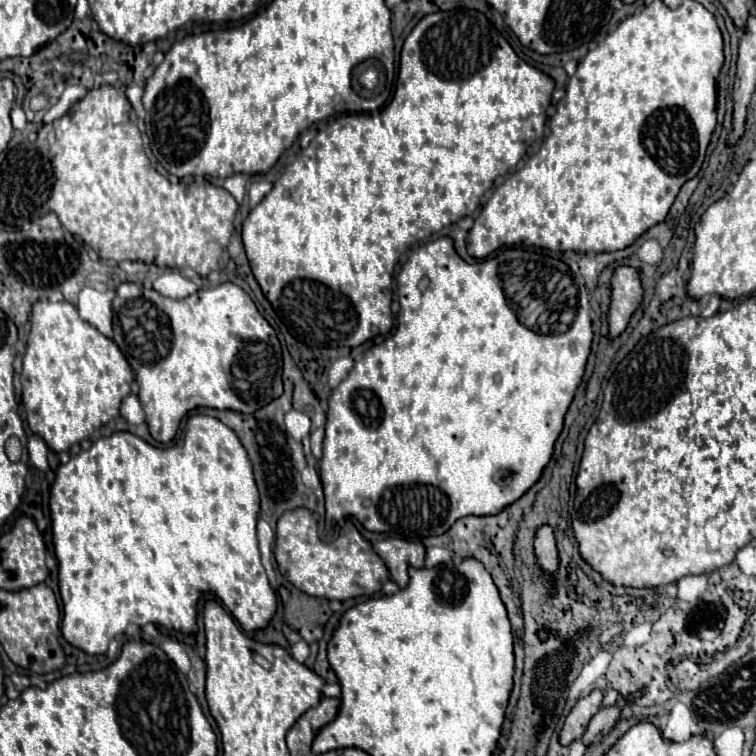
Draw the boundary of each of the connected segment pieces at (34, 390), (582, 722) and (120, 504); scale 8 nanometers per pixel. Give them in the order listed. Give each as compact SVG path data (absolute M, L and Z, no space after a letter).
M37 301L31 313L31 333L23 357L21 387L27 423L55 453L91 437L99 427L119 417L121 401L131 393L133 371L121 349L83 321L67 301Z
M591 691L587 697L577 701L577 705L567 715L563 731L559 735L561 745L571 745L575 739L583 737L589 721L601 709L601 701L603 701L603 693L601 691Z
M209 415L189 417L187 431L185 429L179 431L176 443L167 449L151 447L137 435L123 433L123 431L113 433L111 437L101 437L87 451L81 451L79 455L71 457L67 465L61 465L57 469L57 477L51 487L49 507L51 507L55 555L59 561L59 591L61 599L63 599L61 633L67 643L71 643L73 647L77 647L89 655L105 655L109 641L113 637L125 633L127 625L131 625L131 623L135 623L139 627L153 623L153 625L161 625L171 631L195 635L197 633L197 603L205 593L209 593L217 601L221 601L221 605L231 611L231 615L237 619L237 623L245 631L265 629L277 611L277 597L275 597L275 591L271 589L267 573L261 565L261 555L259 547L257 547L255 531L257 531L257 517L259 517L259 497L257 497L257 487L253 481L251 461L249 461L243 445L239 443L237 435L215 417L209 417Z

